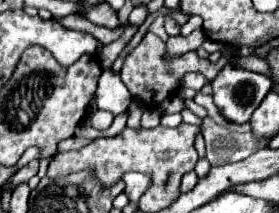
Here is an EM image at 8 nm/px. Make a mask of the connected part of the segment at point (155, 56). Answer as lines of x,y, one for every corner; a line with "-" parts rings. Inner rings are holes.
145,32
143,40
125,56
119,76
121,76
123,84
129,88
131,96
139,96
143,102
155,102
155,106
159,106
159,102
163,102
165,98
169,98
175,92
179,80
187,72
201,72
203,76
213,80
219,74
219,68
223,68
223,64
227,64
229,58
235,54
233,48
223,48
221,52
223,52
223,56
216,63
201,60
197,56
197,52
187,52
185,56
179,56
175,60
165,60
165,44
153,32

